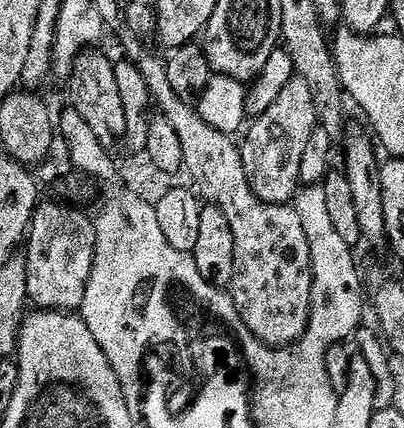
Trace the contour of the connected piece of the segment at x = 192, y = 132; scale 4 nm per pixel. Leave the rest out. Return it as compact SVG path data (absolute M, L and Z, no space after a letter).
M126 27L120 28L119 41L123 44L126 60L132 61L145 75L158 112L168 120L181 139L186 172L195 180L194 188L204 202L215 205L229 219L233 231L233 279L229 292L245 327L253 331L258 341L272 347L296 344L313 323L313 294L315 274L311 263L311 244L305 239L305 227L290 204L266 205L249 187L245 175L243 154L230 136L217 127L209 127L199 117L198 108L183 101L169 87L166 60L147 49L142 36Z

